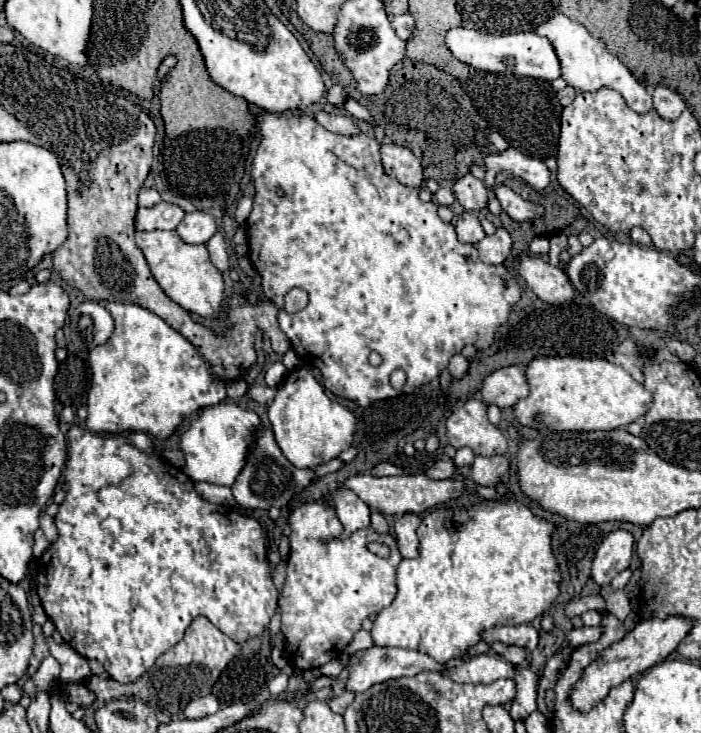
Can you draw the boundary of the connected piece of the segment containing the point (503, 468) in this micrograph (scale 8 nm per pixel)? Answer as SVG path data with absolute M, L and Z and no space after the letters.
M476 456L472 468L472 480L482 486L500 486L508 474L508 458L506 456Z

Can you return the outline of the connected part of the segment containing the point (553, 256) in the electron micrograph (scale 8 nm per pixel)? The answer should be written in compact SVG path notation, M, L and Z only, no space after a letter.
M556 234L550 238L550 252L548 252L548 258L550 258L550 264L552 266L558 266L560 260L558 260L558 254L566 248L566 234Z

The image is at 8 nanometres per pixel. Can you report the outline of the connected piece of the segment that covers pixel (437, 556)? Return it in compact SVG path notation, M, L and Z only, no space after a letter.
M512 498L508 502L486 502L470 508L438 508L428 512L418 526L420 556L402 560L396 570L396 598L384 608L372 624L372 640L376 646L398 646L432 656L436 662L464 660L468 650L482 640L486 630L496 626L528 624L560 594L560 570L554 564L550 548L552 526Z

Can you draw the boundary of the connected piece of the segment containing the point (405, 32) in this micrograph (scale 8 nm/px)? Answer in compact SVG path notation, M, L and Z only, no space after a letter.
M402 14L402 16L394 16L392 18L392 26L398 32L398 36L402 36L402 40L408 40L414 32L414 18L410 14Z

